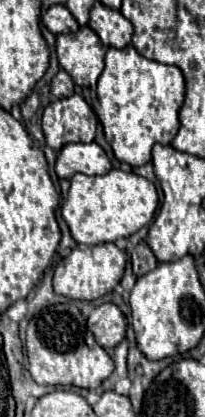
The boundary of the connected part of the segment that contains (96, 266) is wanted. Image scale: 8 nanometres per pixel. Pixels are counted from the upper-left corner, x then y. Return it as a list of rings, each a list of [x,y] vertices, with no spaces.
[[[97,244],[97,246],[77,246],[67,258],[63,258],[53,276],[55,294],[67,296],[71,300],[97,300],[103,294],[111,292],[123,278],[127,264],[127,254],[115,244]]]

